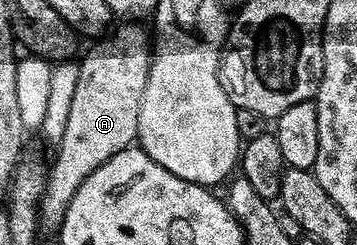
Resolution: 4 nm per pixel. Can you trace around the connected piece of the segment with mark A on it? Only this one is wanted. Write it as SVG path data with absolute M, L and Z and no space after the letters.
M136 30L112 37L97 41L93 45L97 46L85 56L84 62L79 63L78 84L74 84L74 101L70 103L70 120L66 120L66 132L55 145L56 159L52 164L50 162L42 201L43 221L48 221L52 228L64 223L70 200L74 200L74 192L82 188L86 176L102 168L110 156L129 149L137 141L138 112L142 109L142 92L146 92L150 50L147 45L144 47Z

